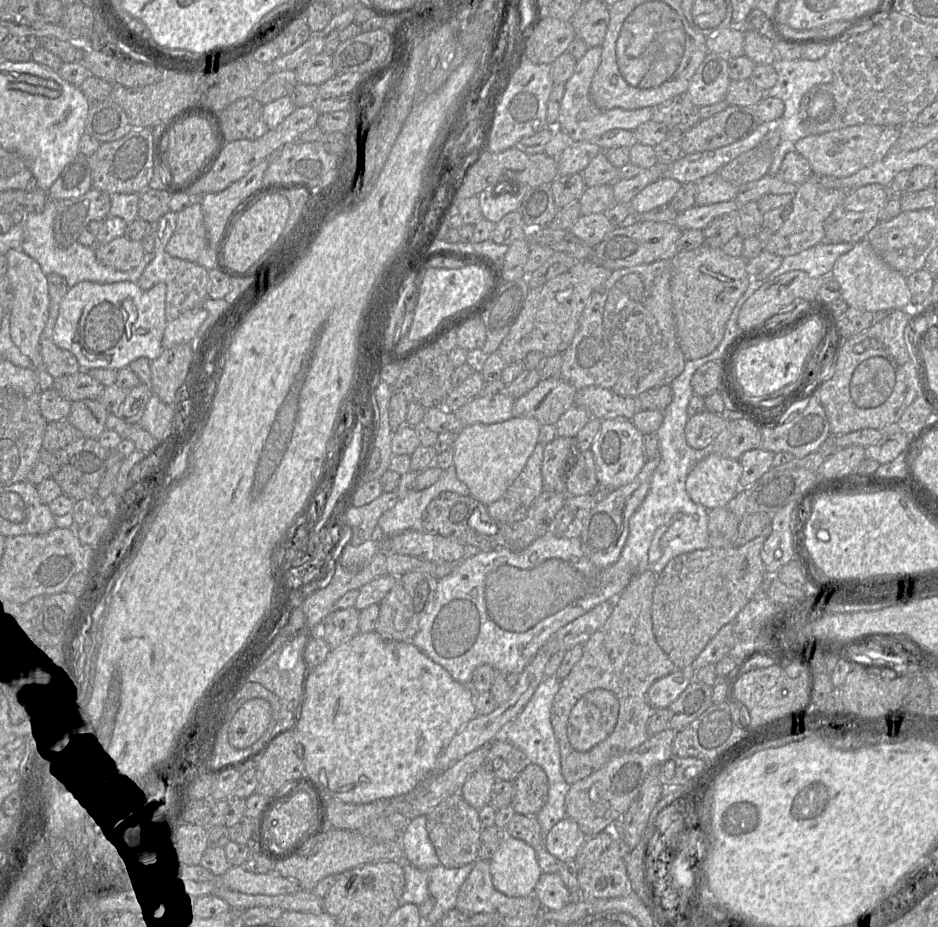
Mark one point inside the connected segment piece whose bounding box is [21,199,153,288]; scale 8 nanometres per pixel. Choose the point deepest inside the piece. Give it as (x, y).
(76, 263)

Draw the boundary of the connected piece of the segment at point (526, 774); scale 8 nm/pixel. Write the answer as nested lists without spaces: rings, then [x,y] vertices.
[[[528,763],[514,781],[511,805],[517,814],[536,816],[548,799],[548,778],[543,769]]]

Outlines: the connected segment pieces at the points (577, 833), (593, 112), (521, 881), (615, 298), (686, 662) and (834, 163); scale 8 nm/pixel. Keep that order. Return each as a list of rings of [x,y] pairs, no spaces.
[[[565,817],[550,829],[543,848],[559,862],[574,861],[586,838],[578,824]]]
[[[590,47],[587,52],[577,61],[574,73],[565,83],[564,96],[561,101],[557,127],[565,131],[572,142],[594,142],[602,134],[612,129],[624,129],[635,131],[641,124],[651,120],[652,107],[639,109],[600,109],[590,98],[590,86],[597,70],[602,55],[602,47]]]
[[[506,836],[489,862],[494,888],[507,897],[534,893],[541,876],[537,851],[522,840]]]
[[[655,261],[613,270],[610,277],[590,296],[580,317],[578,330],[562,354],[561,378],[576,390],[589,386],[638,398],[643,392],[670,385],[684,370],[686,359],[679,347],[671,299],[671,262]]]
[[[771,526],[766,527],[761,535],[742,546],[708,547],[680,554],[672,558],[657,575],[651,607],[653,633],[676,669],[690,668],[709,641],[736,617],[757,589],[766,582],[767,572],[760,551],[771,531]]]
[[[860,124],[808,135],[796,142],[794,150],[809,162],[813,174],[842,178],[881,161],[892,150],[899,136],[900,127]]]

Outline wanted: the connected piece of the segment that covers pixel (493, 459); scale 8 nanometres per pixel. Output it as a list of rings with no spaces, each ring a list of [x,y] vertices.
[[[512,417],[496,424],[474,424],[462,427],[453,442],[453,465],[457,478],[463,482],[477,501],[489,505],[502,497],[525,467],[537,443],[541,424],[532,417]]]

